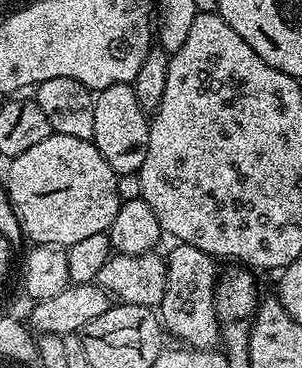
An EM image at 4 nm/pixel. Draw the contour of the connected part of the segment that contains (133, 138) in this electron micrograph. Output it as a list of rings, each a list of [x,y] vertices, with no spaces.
[[[114,84],[99,91],[94,97],[94,136],[91,142],[102,152],[106,164],[116,175],[139,174],[142,160],[146,160],[146,148],[150,140],[150,118],[138,104],[131,84]]]

